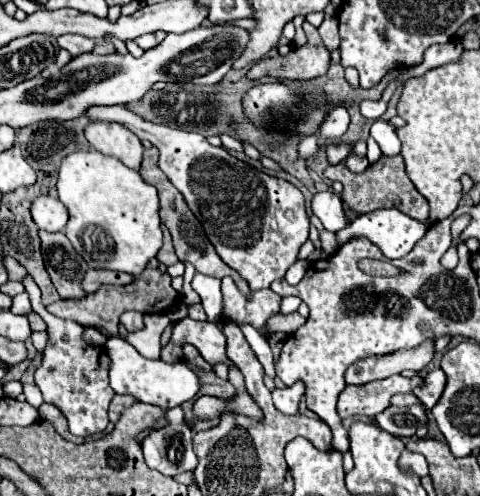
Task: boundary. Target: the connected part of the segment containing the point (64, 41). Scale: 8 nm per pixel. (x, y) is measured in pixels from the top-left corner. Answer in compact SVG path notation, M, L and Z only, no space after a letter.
M60 36L56 42L58 42L60 48L66 48L72 56L78 56L78 54L84 54L84 52L92 52L92 48L96 44L94 40L84 38L84 36Z

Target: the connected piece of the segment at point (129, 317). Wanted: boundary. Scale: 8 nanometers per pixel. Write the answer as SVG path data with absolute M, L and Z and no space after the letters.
M126 312L122 316L122 324L128 332L136 332L136 330L142 330L144 328L144 316L138 314L138 312Z

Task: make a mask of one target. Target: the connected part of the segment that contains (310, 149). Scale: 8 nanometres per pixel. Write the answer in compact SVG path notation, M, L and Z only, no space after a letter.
M306 136L300 144L298 144L298 154L302 160L312 160L318 158L320 146L318 146L318 138L316 136Z

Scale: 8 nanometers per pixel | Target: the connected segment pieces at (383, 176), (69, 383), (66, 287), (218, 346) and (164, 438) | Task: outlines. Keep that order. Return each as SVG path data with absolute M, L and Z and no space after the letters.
M400 154L396 156L382 156L376 164L372 164L366 172L362 174L352 174L344 164L330 166L326 170L326 176L330 180L340 180L344 184L342 190L342 200L346 206L346 214L350 218L366 212L374 212L380 208L398 208L400 212L416 218L416 220L428 220L430 206L426 204L426 198L414 188L410 178L404 172L404 160Z
M26 274L22 278L22 284L30 296L32 310L40 314L48 326L48 346L44 350L42 364L36 368L36 386L40 388L44 402L56 406L68 420L70 432L82 438L90 438L98 432L104 432L108 426L108 406L116 392L108 384L108 372L110 372L110 358L106 348L86 344L84 340L84 328L78 322L72 320L60 320L58 316L46 312L40 288L36 282Z
M40 232L40 240L46 270L60 298L82 298L86 294L82 292L82 278L88 270L88 264L82 260L82 256L78 256L78 252L74 252L70 240L62 232Z
M190 318L174 322L170 342L162 348L162 360L178 362L182 358L184 342L196 346L202 358L212 366L216 364L226 364L228 368L234 366L226 356L226 336L214 322L194 322Z
M178 406L166 412L166 422L166 426L152 430L146 440L142 440L146 464L166 476L184 470L192 472L198 460L192 450L192 428L186 424L182 408Z

